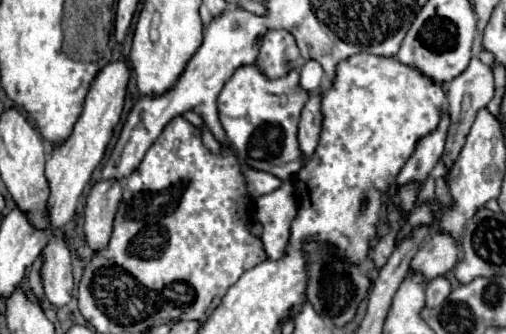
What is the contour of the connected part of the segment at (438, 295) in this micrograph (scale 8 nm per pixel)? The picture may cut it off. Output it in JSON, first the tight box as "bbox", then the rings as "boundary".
{"bbox":[426,277,450,307],"boundary":[[[436,277],[426,285],[426,307],[438,307],[450,295],[450,281],[446,277]]]}

